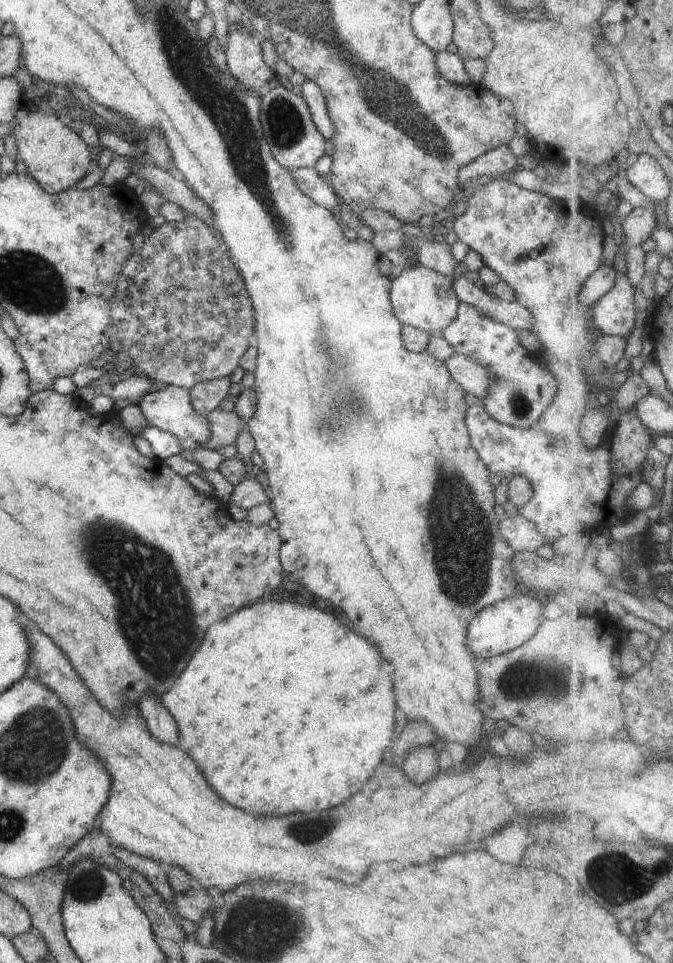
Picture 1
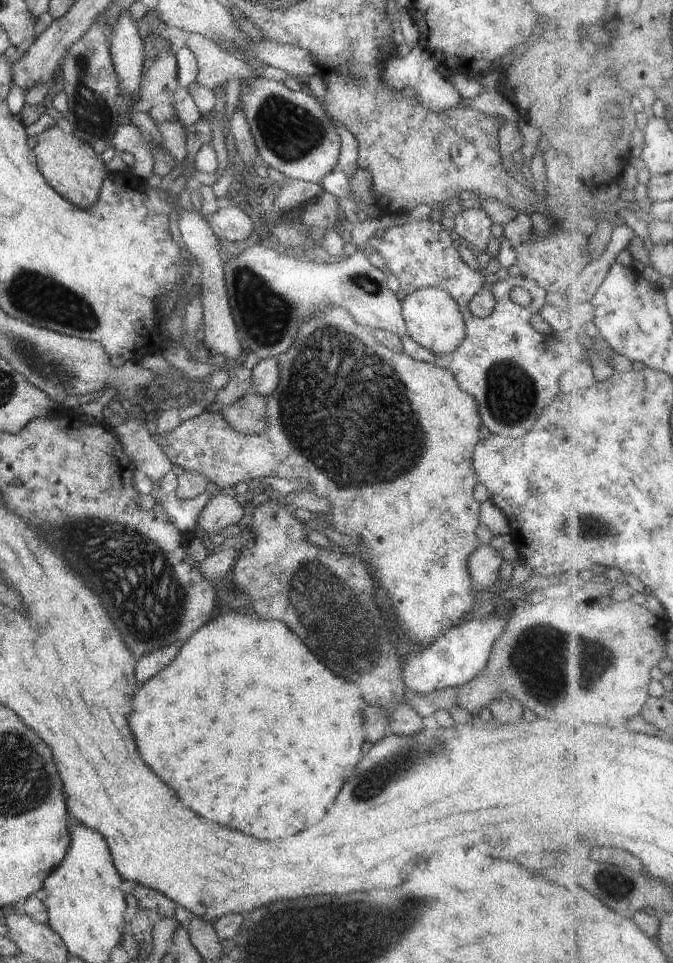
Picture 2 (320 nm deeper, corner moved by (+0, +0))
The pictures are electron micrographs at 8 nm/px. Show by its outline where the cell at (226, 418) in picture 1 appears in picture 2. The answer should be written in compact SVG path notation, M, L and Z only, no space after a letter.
M252 392L220 413L235 435L258 435L266 432L266 402L266 397Z

